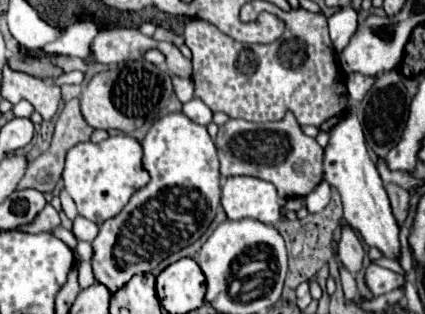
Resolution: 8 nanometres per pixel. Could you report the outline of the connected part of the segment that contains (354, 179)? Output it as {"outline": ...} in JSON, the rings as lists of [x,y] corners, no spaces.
{"outline":[[[350,108],[344,120],[330,130],[330,142],[324,150],[324,180],[338,188],[344,204],[344,220],[360,232],[368,246],[376,246],[388,258],[398,258],[398,224],[390,212],[390,202],[382,186],[376,164],[370,160],[364,132],[356,118],[356,110]]]}

